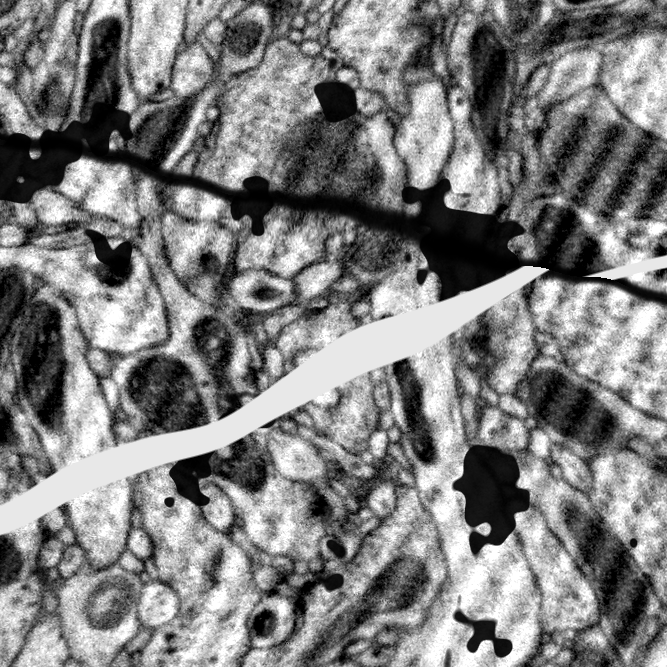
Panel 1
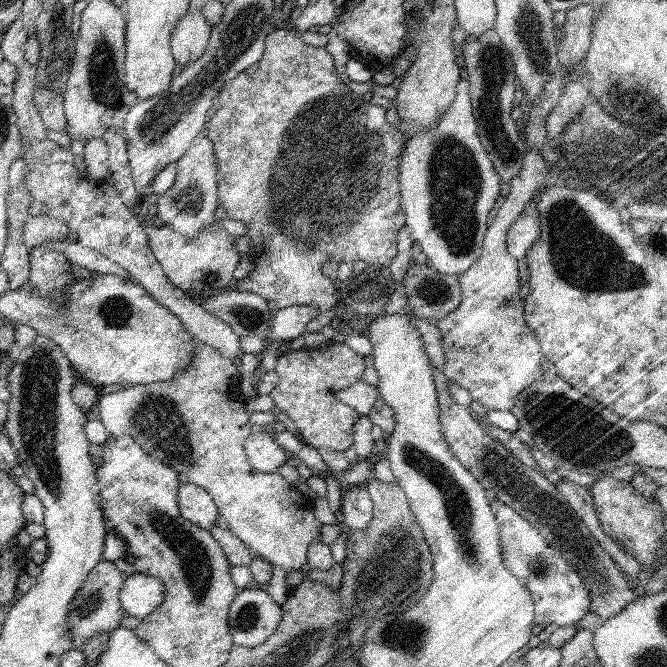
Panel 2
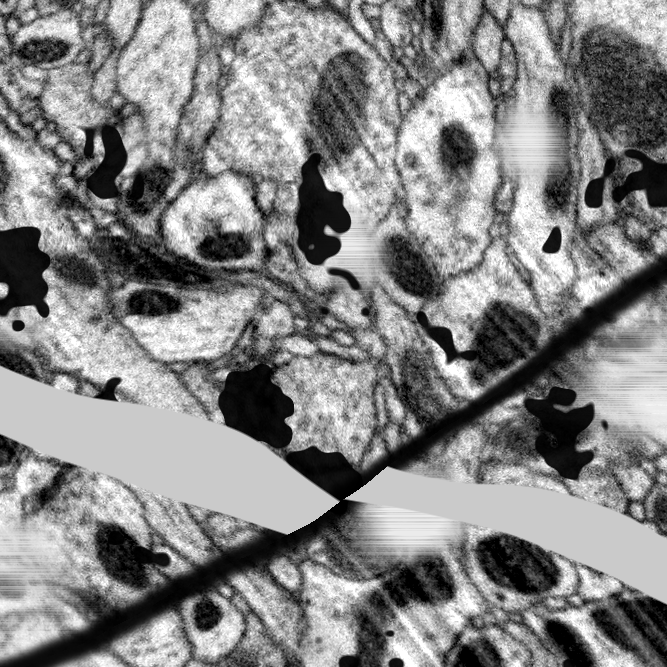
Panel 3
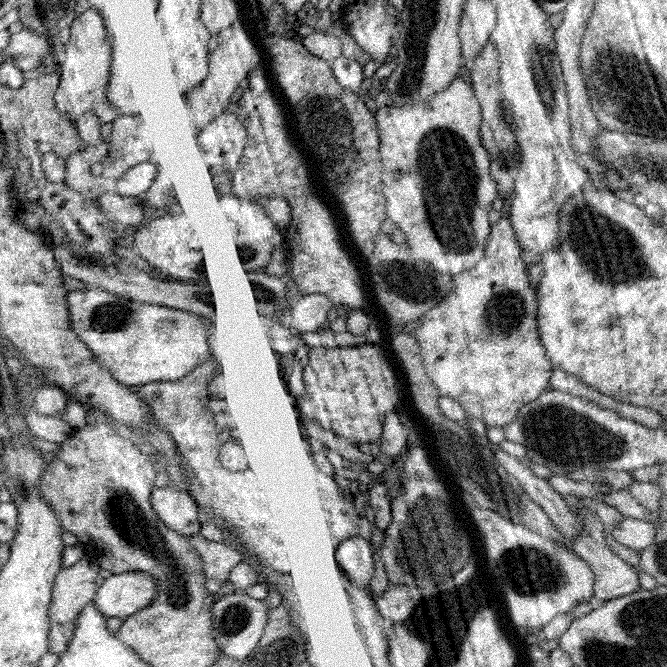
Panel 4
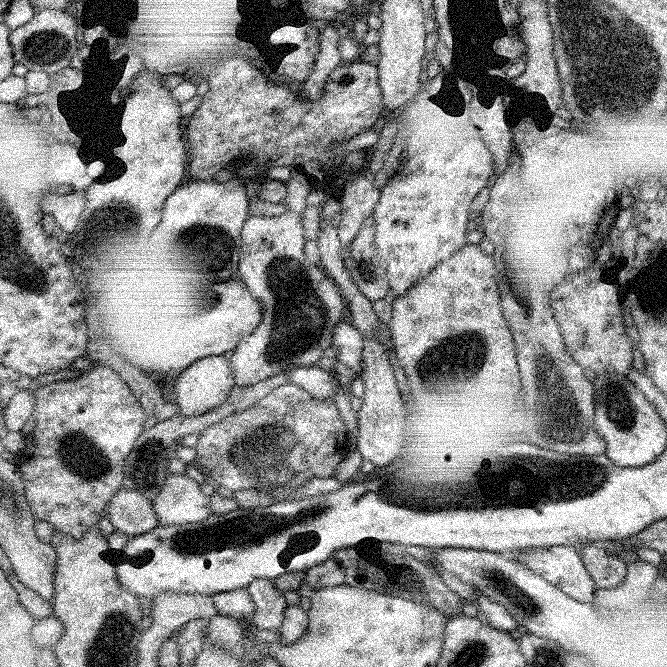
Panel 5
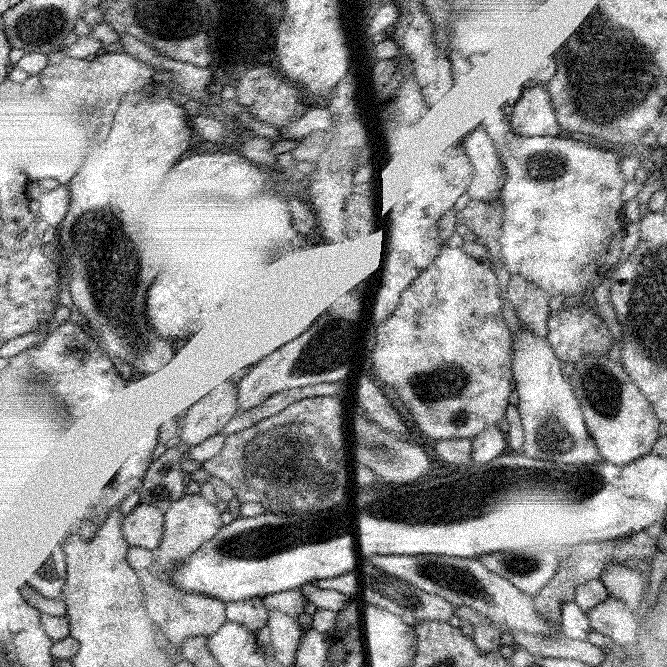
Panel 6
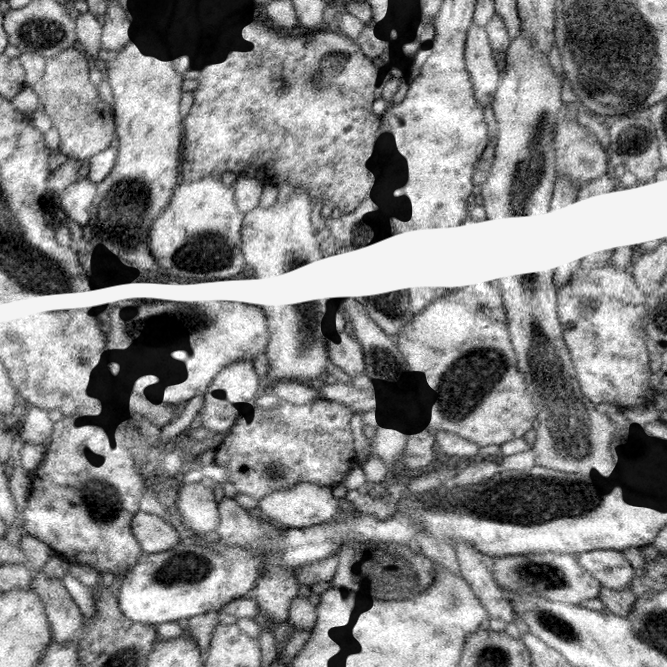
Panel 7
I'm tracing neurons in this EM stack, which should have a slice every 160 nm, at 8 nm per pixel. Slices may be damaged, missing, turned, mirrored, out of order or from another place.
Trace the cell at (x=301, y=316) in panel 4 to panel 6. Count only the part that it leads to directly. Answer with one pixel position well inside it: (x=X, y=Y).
(x=210, y=414)

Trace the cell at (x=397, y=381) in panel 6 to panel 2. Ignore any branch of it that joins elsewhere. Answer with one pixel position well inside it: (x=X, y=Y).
(x=487, y=349)

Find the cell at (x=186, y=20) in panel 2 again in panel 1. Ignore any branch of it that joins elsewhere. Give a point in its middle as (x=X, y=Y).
(x=193, y=71)

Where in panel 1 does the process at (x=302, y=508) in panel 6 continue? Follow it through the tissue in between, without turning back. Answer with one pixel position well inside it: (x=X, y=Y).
(x=332, y=329)

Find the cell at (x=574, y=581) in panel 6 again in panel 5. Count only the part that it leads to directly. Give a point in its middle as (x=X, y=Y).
(x=661, y=536)

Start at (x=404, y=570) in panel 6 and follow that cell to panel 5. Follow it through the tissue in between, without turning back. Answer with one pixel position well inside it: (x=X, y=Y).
(x=543, y=609)

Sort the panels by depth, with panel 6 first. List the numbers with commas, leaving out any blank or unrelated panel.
6, 5, 7, 3, 4, 2, 1

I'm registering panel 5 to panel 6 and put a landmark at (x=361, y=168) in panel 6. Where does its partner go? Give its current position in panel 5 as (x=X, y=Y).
(x=342, y=182)

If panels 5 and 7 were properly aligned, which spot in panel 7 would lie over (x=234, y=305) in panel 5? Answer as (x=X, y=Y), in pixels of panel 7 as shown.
(x=236, y=317)

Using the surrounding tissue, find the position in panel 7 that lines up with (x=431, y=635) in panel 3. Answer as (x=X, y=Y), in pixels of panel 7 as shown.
(x=455, y=652)

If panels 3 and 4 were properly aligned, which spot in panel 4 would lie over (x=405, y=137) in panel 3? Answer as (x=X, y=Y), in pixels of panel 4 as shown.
(x=381, y=153)

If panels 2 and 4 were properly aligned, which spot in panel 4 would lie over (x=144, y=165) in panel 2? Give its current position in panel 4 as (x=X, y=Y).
(x=139, y=165)

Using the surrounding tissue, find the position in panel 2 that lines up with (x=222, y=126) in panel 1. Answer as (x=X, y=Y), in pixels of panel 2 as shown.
(x=230, y=118)

